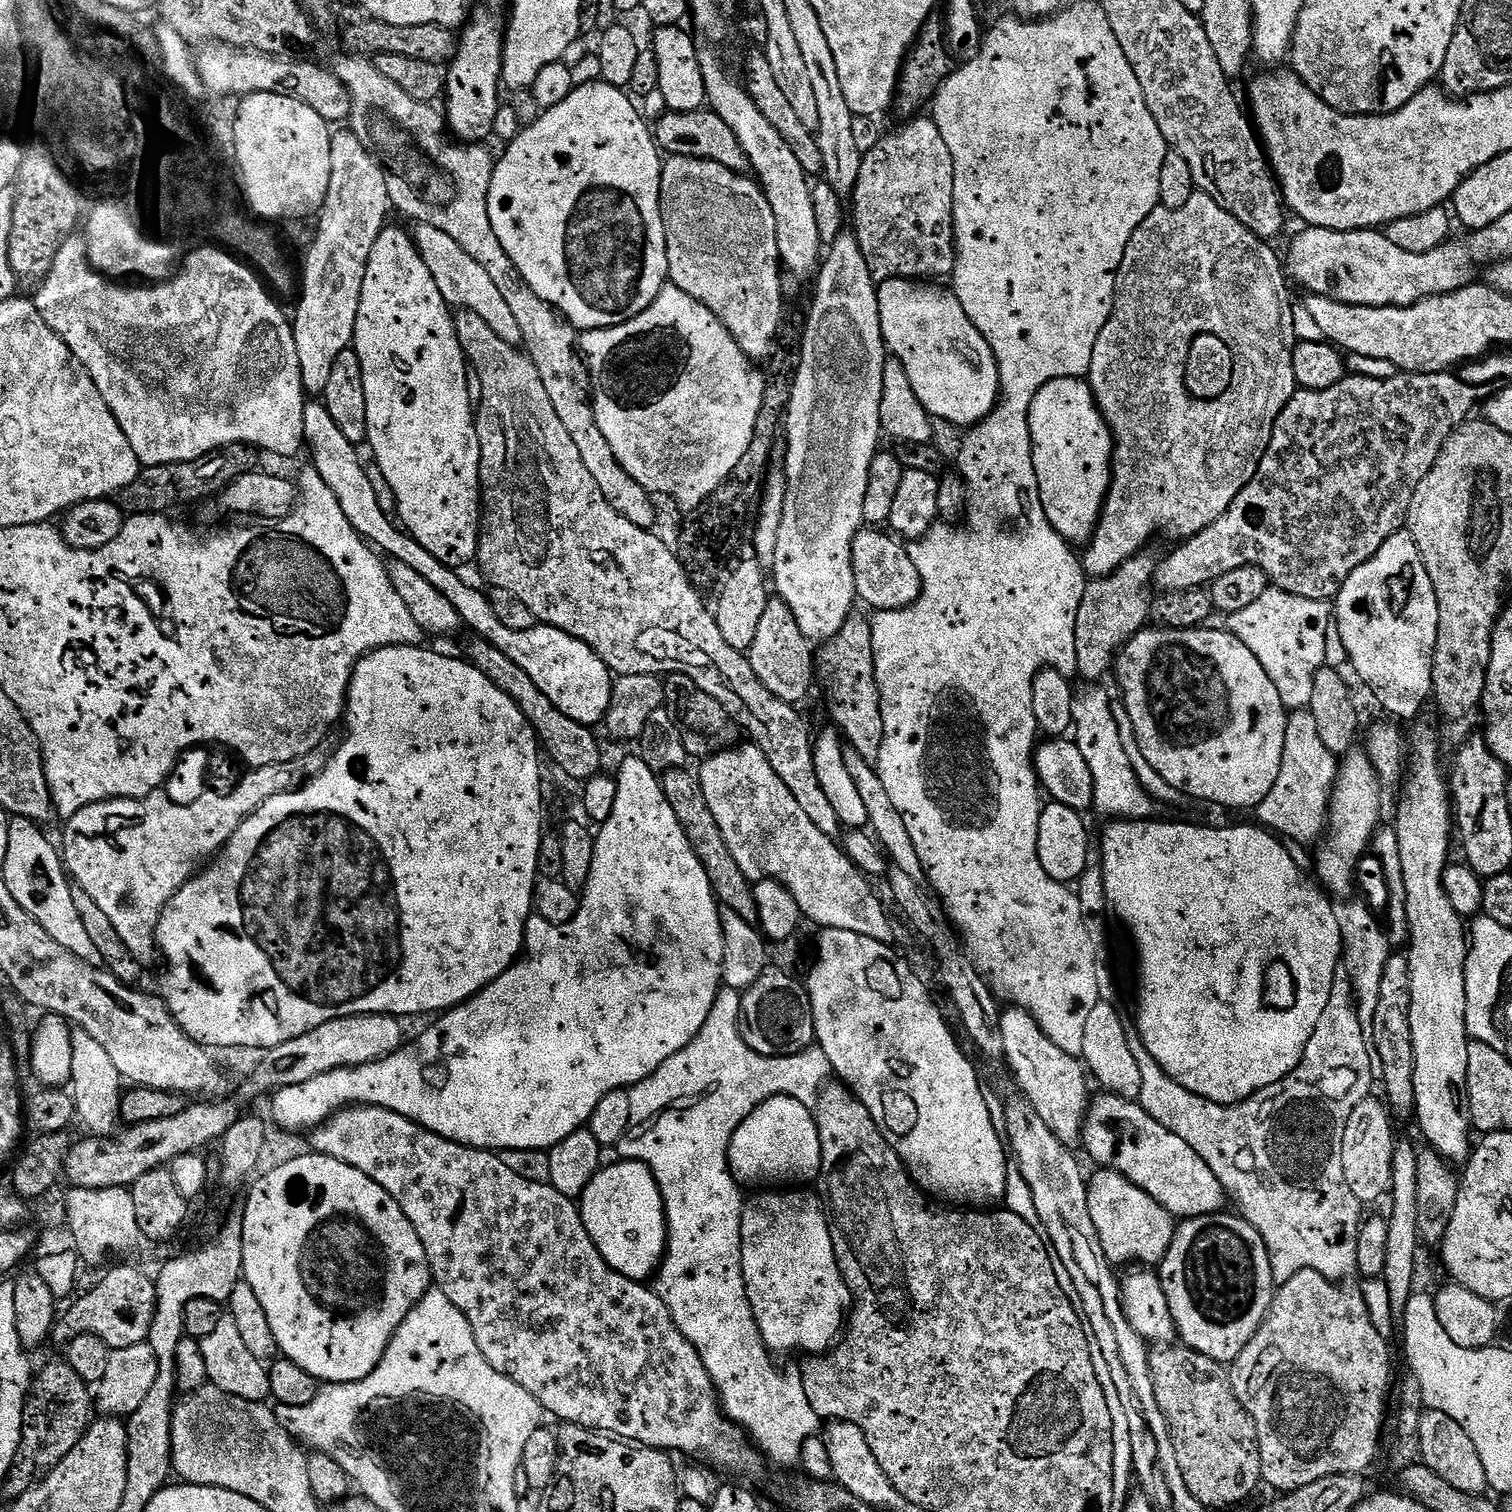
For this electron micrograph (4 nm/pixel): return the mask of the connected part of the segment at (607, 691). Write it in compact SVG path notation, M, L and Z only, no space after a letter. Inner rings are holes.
M308 402L304 405L304 442L306 452L312 455L312 464L316 467L317 474L320 475L319 483L327 488L330 494L334 494L334 498L338 498L338 506L342 506L342 514L346 514L346 522L350 522L350 526L354 526L356 533L365 542L373 549L383 553L388 560L406 562L406 566L410 566L415 573L422 574L422 578L426 578L426 582L430 582L430 586L434 586L434 590L438 590L438 594L444 595L450 602L450 606L454 606L454 610L458 610L461 625L465 629L469 628L472 634L479 639L490 642L495 648L502 650L502 654L506 654L506 658L510 658L510 662L518 662L518 666L522 666L522 670L526 670L530 682L534 682L534 686L538 686L538 690L542 690L542 694L546 694L546 698L550 698L550 702L554 702L554 706L558 706L558 710L562 710L562 714L566 714L566 718L574 718L574 722L579 724L596 726L599 720L601 723L607 717L612 697L614 673L608 669L606 662L602 662L602 658L598 658L598 654L594 654L594 650L590 650L590 646L586 646L586 642L582 642L562 630L552 628L548 624L537 623L536 627L530 630L510 630L510 626L502 626L502 622L498 622L498 614L494 614L492 604L483 591L480 593L478 589L471 588L460 577L461 573L457 569L448 568L442 562L438 562L438 558L434 558L434 554L430 554L430 550L422 550L422 546L418 546L416 539L409 536L403 527L397 526L395 523L392 525L388 521L391 520L389 513L384 512L378 506L377 495L374 494L374 489L370 486L367 477L365 461L360 461L360 456L356 453L359 452L357 445L352 444L350 438L346 438L346 434L342 434L342 430L338 430L338 425L335 424L334 418L330 418L330 414L322 402Z

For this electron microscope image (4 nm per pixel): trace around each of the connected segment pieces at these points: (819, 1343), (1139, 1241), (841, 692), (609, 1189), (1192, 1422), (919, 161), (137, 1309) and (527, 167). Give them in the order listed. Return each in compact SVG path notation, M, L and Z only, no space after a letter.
M764 1190L761 1196L743 1205L740 1217L742 1218L742 1274L746 1282L746 1294L754 1312L754 1322L758 1322L758 1330L764 1339L764 1345L773 1354L779 1352L808 1352L804 1354L824 1354L841 1339L846 1328L846 1317L850 1312L850 1297L848 1287L840 1273L840 1267L834 1254L834 1242L830 1238L830 1226L819 1195L800 1190Z
M1100 1168L1096 1173L1087 1177L1088 1201L1090 1202L1090 1218L1094 1222L1094 1230L1098 1230L1098 1242L1102 1242L1102 1250L1106 1254L1108 1263L1113 1266L1124 1264L1127 1260L1137 1260L1140 1266L1156 1266L1163 1260L1172 1239L1176 1237L1177 1221L1167 1210L1146 1190L1138 1190L1134 1182L1130 1182L1122 1174L1111 1168Z
M853 614L846 618L842 630L834 638L823 641L818 648L818 672L828 683L828 712L832 715L831 723L838 729L845 745L858 754L870 765L875 765L878 754L884 750L882 738L884 727L882 726L882 706L880 695L876 685L876 655L872 649L872 621L866 615Z
M617 1159L617 1164L605 1163L599 1172L590 1178L590 1186L578 1198L580 1217L586 1226L586 1234L598 1246L598 1254L618 1274L631 1280L648 1282L655 1277L664 1252L668 1249L668 1219L664 1213L664 1203L654 1174L642 1162Z
M1183 1346L1153 1347L1148 1353L1148 1361L1150 1362L1150 1374L1154 1384L1154 1398L1158 1398L1158 1406L1168 1423L1168 1429L1174 1442L1174 1454L1178 1454L1178 1466L1182 1469L1182 1478L1186 1478L1186 1486L1190 1486L1190 1494L1194 1494L1194 1498L1198 1498L1198 1502L1202 1502L1205 1509L1208 1510L1212 1510L1212 1508L1232 1508L1235 1504L1242 1503L1256 1487L1261 1487L1262 1484L1260 1478L1260 1443L1256 1437L1256 1427L1250 1418L1250 1414L1246 1414L1242 1402L1238 1402L1238 1398L1232 1392L1232 1381L1229 1373L1217 1360L1206 1358L1194 1349Z
M909 119L897 132L881 135L877 145L863 153L862 170L858 170L858 182L850 197L851 227L862 250L862 258L866 258L866 266L870 266L870 274L877 282L894 278L948 278L954 270L954 158L950 158L950 150L936 121L920 119Z
M112 1268L101 1284L96 1284L85 1296L77 1295L71 1301L68 1313L57 1319L50 1337L54 1345L66 1346L74 1338L93 1335L102 1338L109 1350L122 1346L138 1346L147 1341L150 1322L156 1309L156 1281L140 1268Z
M599 79L589 84L573 87L572 93L558 106L545 108L540 117L527 125L508 144L508 149L496 160L496 169L490 178L488 191L488 213L490 226L502 242L502 250L510 254L510 262L518 266L522 278L547 304L551 304L573 328L613 328L633 320L642 310L646 310L658 298L668 280L668 259L666 258L666 230L662 222L660 209L660 187L662 186L662 152L656 143L656 137L649 121L645 120L641 109L634 103L633 97L623 88L616 88Z

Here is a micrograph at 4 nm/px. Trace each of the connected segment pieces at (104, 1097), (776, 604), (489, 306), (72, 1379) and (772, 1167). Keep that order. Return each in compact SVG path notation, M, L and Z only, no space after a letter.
M73 1027L70 1032L68 1061L72 1071L70 1091L72 1100L76 1104L76 1120L84 1123L92 1131L89 1133L93 1137L111 1137L117 1131L116 1124L118 1125L120 1120L122 1078L118 1074L118 1066L114 1066L110 1054L106 1054L106 1050L102 1050L102 1046L98 1042L94 1042L94 1038L90 1038L90 1034L86 1034L86 1030L77 1027Z
M777 596L771 597L767 602L766 611L762 614L761 624L758 625L747 658L758 680L775 697L787 704L802 703L814 678L816 679L816 656L811 641L802 634L797 619L784 600Z
M413 223L411 227L410 235L420 250L422 262L426 262L426 270L430 270L434 282L438 282L438 290L442 290L442 298L446 298L448 305L456 310L476 312L478 318L482 318L482 322L486 322L486 326L490 326L490 330L494 330L494 334L502 338L502 342L523 345L518 320L514 318L510 306L503 300L498 286L494 286L486 270L478 266L478 262L474 262L474 258L470 258L470 254L466 254L466 250L462 250L462 246L454 242L454 238L450 238L450 234L434 230L434 226L429 224Z
M60 1360L46 1365L35 1373L28 1400L24 1403L24 1429L14 1466L2 1486L8 1502L14 1502L26 1490L40 1484L78 1446L78 1442L88 1433L89 1424L94 1420L94 1396L90 1386L74 1374L67 1362Z
M775 1096L762 1102L734 1130L728 1165L732 1177L741 1186L796 1186L799 1180L815 1181L820 1174L820 1139L813 1109L789 1096Z

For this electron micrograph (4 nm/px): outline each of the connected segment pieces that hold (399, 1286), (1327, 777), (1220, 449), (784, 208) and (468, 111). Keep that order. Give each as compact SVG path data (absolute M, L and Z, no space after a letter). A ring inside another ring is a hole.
M307 1155L278 1165L251 1185L248 1205L242 1211L242 1280L262 1302L283 1359L293 1360L324 1384L349 1384L366 1378L382 1362L398 1326L434 1281L422 1238L402 1214L402 1206L378 1182L333 1156Z
M1293 711L1289 715L1286 726L1286 742L1282 750L1282 770L1278 770L1274 790L1266 794L1264 801L1254 810L1254 816L1257 816L1255 819L1263 827L1271 830L1277 837L1285 841L1293 840L1296 843L1289 843L1287 850L1290 858L1294 858L1299 868L1307 869L1310 864L1310 852L1307 852L1300 844L1313 843L1312 845L1315 845L1321 839L1319 836L1323 832L1325 835L1329 827L1332 790L1336 786L1337 771L1337 757L1326 750L1326 746L1318 738L1318 728L1314 726L1311 711Z
M1196 190L1189 202L1180 210L1168 210L1161 206L1154 209L1144 219L1142 226L1134 230L1128 245L1124 247L1120 268L1116 271L1116 293L1110 310L1110 318L1106 326L1102 326L1102 334L1098 334L1098 342L1094 342L1094 358L1090 358L1090 370L1086 377L1092 387L1092 397L1095 398L1108 429L1112 431L1112 484L1108 487L1108 497L1104 500L1104 510L1100 513L1100 521L1091 540L1082 552L1084 575L1088 578L1109 576L1114 574L1132 556L1141 555L1142 550L1156 535L1161 532L1169 536L1172 542L1183 542L1189 536L1198 534L1210 526L1210 522L1218 522L1226 510L1230 510L1230 502L1246 490L1250 478L1258 474L1258 466L1266 454L1266 446L1270 446L1270 438L1274 430L1274 422L1278 414L1290 402L1290 398L1298 391L1294 378L1294 362L1292 350L1298 343L1296 336L1296 320L1292 317L1292 304L1288 301L1288 284L1282 260L1276 257L1273 245L1267 240L1261 240L1238 218L1234 218L1210 194ZM1200 336L1216 336L1226 346L1230 346L1230 354L1234 358L1234 370L1230 378L1230 386L1218 398L1213 400L1196 400L1188 393L1186 386L1186 358L1190 346Z
M701 55L702 77L705 78L705 94L707 107L734 130L734 138L742 142L742 150L748 159L748 167L755 179L764 189L766 198L774 210L774 222L778 230L778 254L782 269L782 283L785 293L796 292L804 283L815 277L822 259L822 245L818 234L818 221L814 218L814 202L810 177L804 173L802 162L794 154L794 150L782 138L770 122L762 115L762 110L754 106L747 87L739 84L726 69L720 65L716 56Z
M496 12L471 13L456 41L456 55L446 68L446 124L460 142L484 142L496 124L502 93L506 24Z

